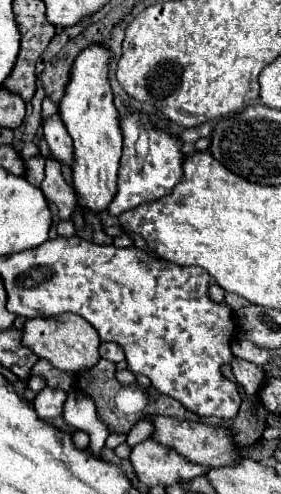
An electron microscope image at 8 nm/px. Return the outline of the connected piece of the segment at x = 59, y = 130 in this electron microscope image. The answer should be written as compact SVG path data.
M59 114L47 118L43 122L43 132L45 132L45 140L51 148L51 154L55 156L57 162L65 164L71 168L71 156L73 156L73 140L71 136L67 134Z

